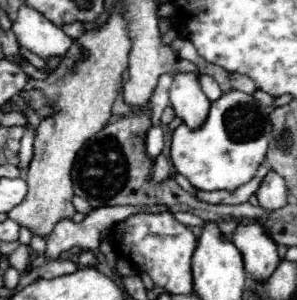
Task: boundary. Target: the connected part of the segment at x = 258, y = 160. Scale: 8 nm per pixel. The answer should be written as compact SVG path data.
M230 89L210 103L206 121L198 129L188 129L184 123L174 129L170 159L174 169L182 173L196 189L204 191L234 191L248 183L266 159L266 149L272 135L268 113L260 111L258 101L250 93Z

